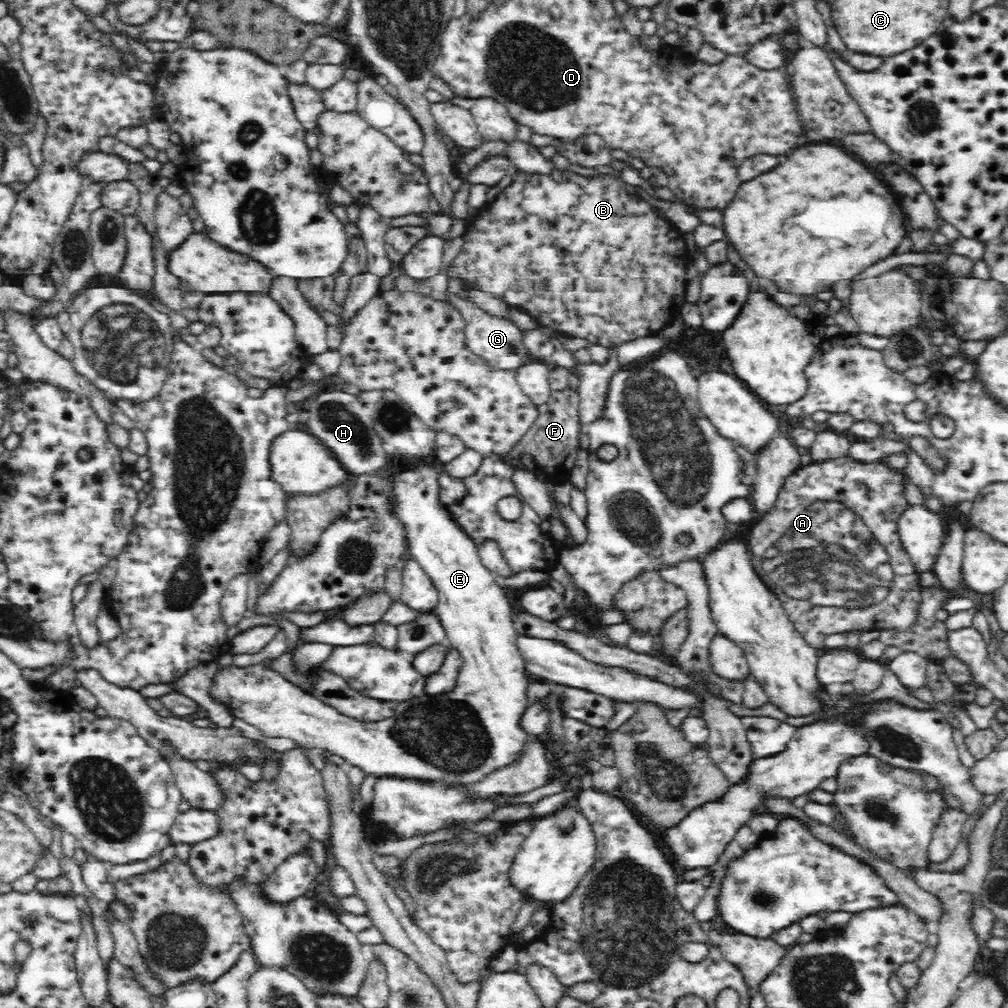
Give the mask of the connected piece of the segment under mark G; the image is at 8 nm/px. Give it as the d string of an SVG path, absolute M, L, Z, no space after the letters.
M448 291L446 300L457 308L464 318L465 324L465 341L468 349L474 354L482 355L486 361L499 369L517 369L519 366L531 361L531 354L522 343L523 333L520 328L508 318L492 316L479 308L470 298L462 297L460 293Z

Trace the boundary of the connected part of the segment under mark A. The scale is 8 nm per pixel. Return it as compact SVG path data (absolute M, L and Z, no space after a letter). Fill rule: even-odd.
M835 458L824 464L813 462L786 475L773 507L752 526L746 545L753 569L768 581L790 622L810 646L822 648L826 636L836 632L856 628L902 630L916 622L921 591L919 573L897 533L899 514L909 504L902 492L904 480L900 471L884 464L862 464L852 458Z

